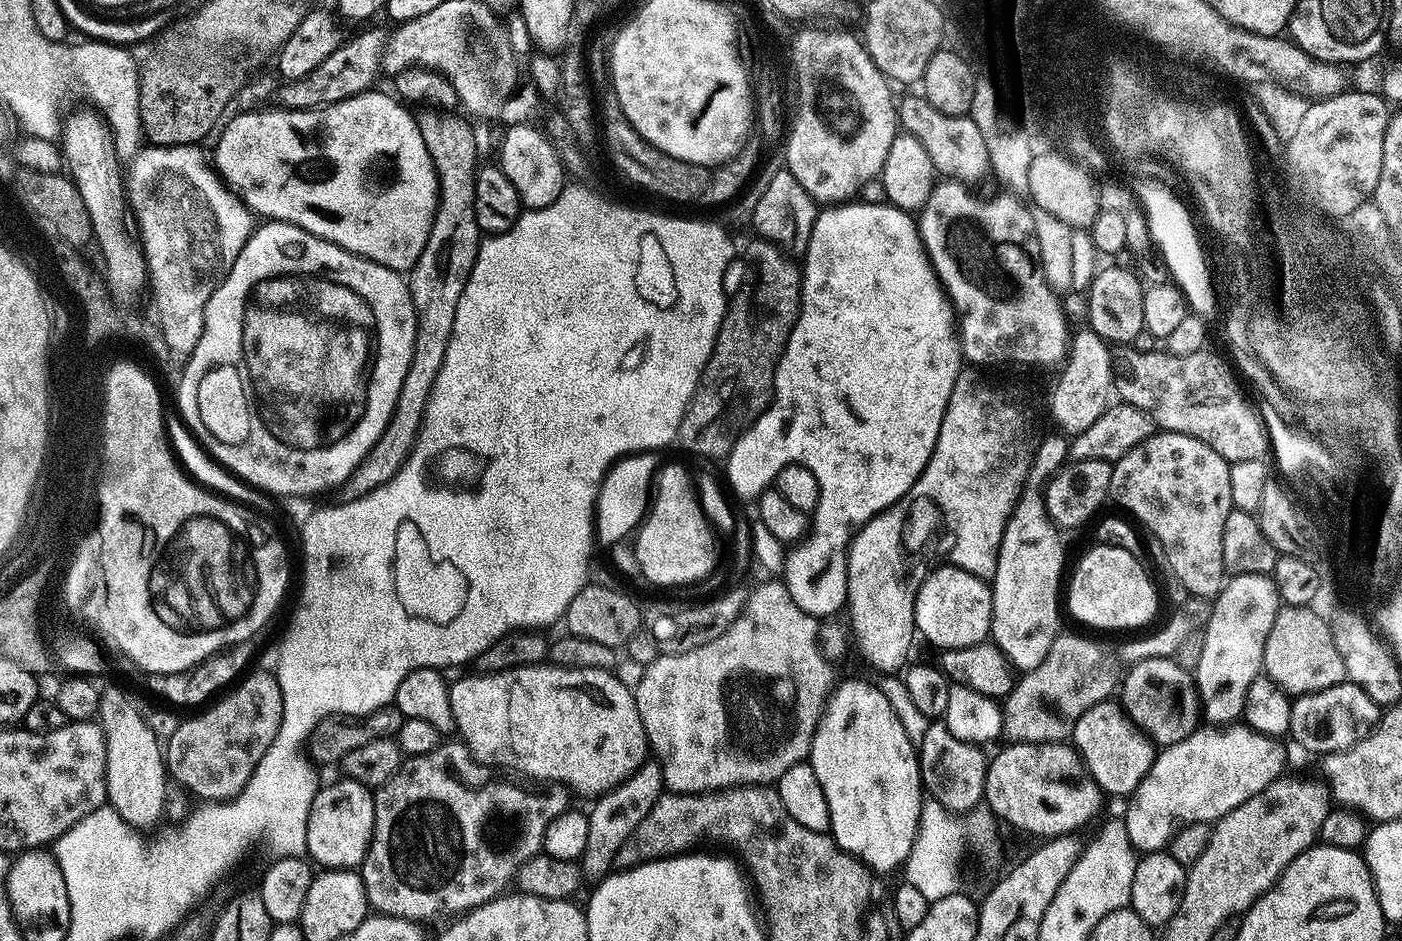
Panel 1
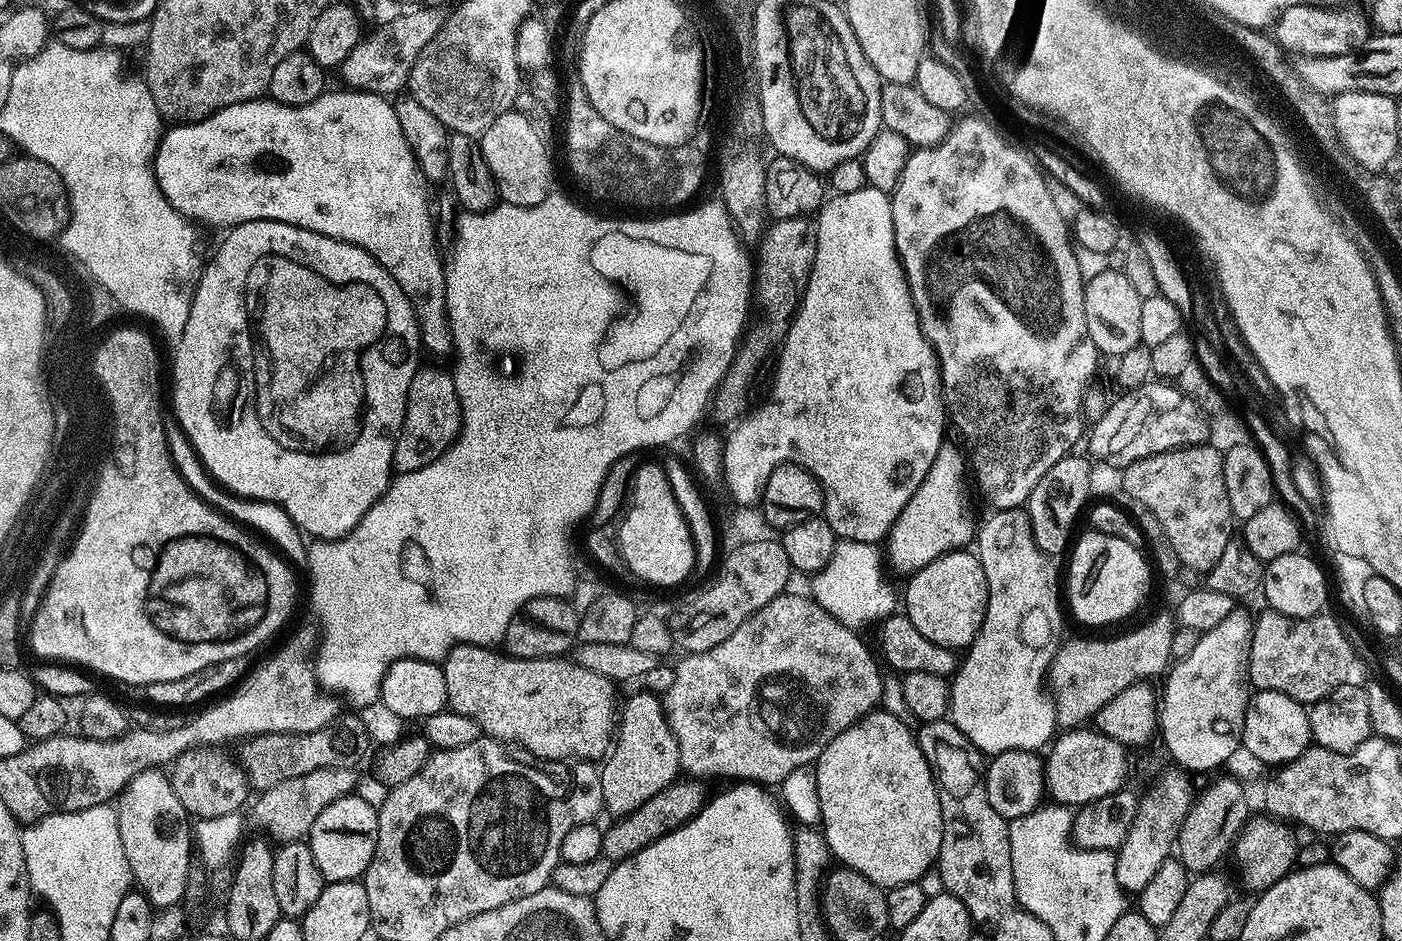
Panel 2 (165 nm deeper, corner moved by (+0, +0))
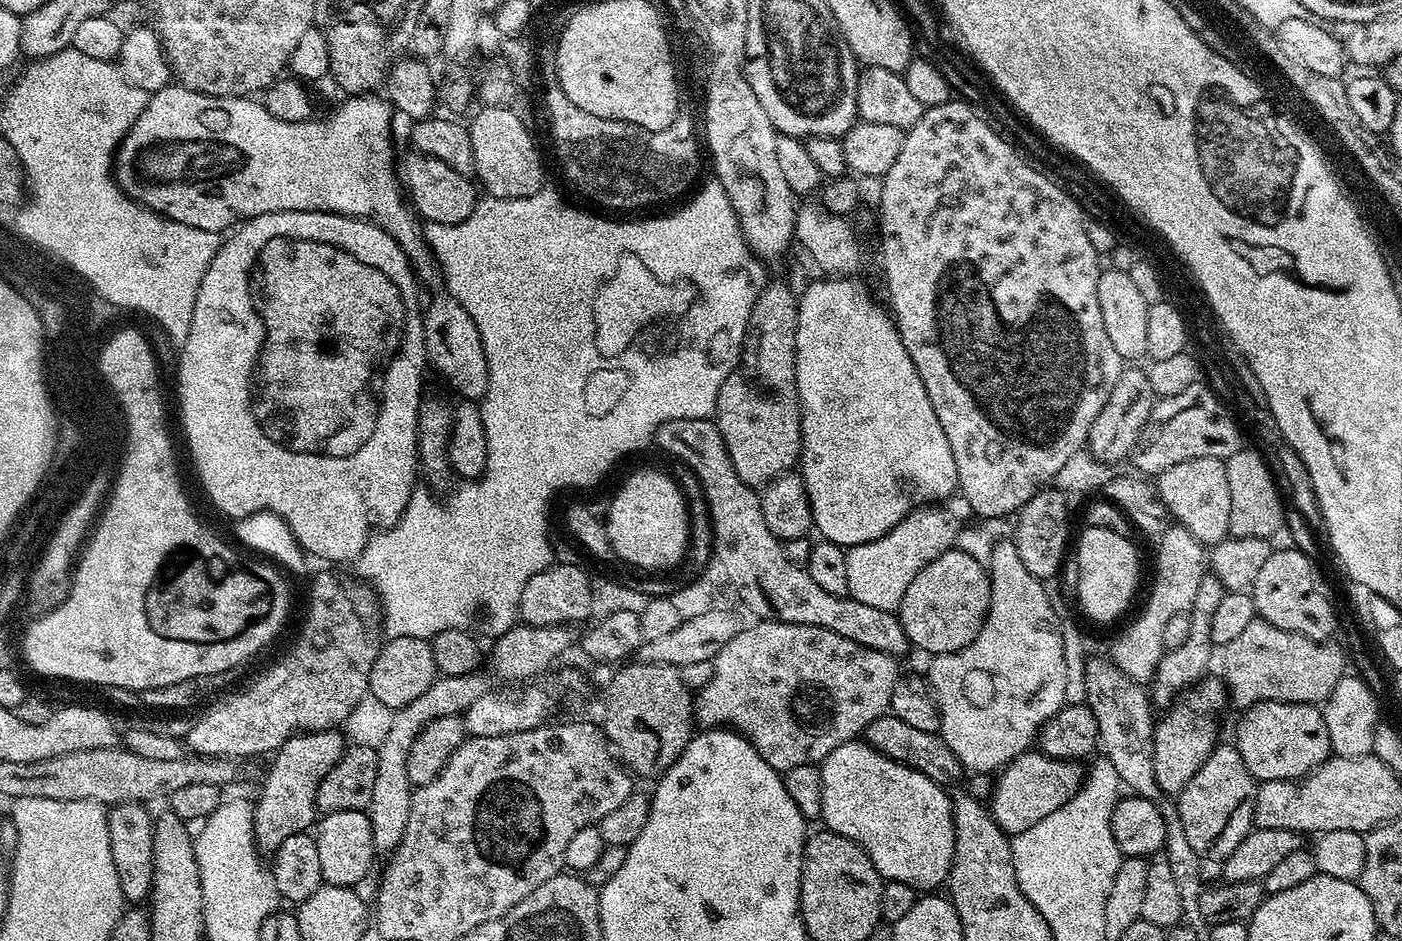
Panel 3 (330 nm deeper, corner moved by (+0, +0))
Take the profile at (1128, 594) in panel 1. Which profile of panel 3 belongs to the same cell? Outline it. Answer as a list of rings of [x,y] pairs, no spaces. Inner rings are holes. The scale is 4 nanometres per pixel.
[[[1085,527],[1080,541],[1075,541],[1074,557],[1078,564],[1078,580],[1075,599],[1080,602],[1080,608],[1092,620],[1100,624],[1108,624],[1116,620],[1128,608],[1132,595],[1136,592],[1136,579],[1140,576],[1140,560],[1136,557],[1136,548],[1133,541],[1120,534],[1114,534],[1113,530]]]

